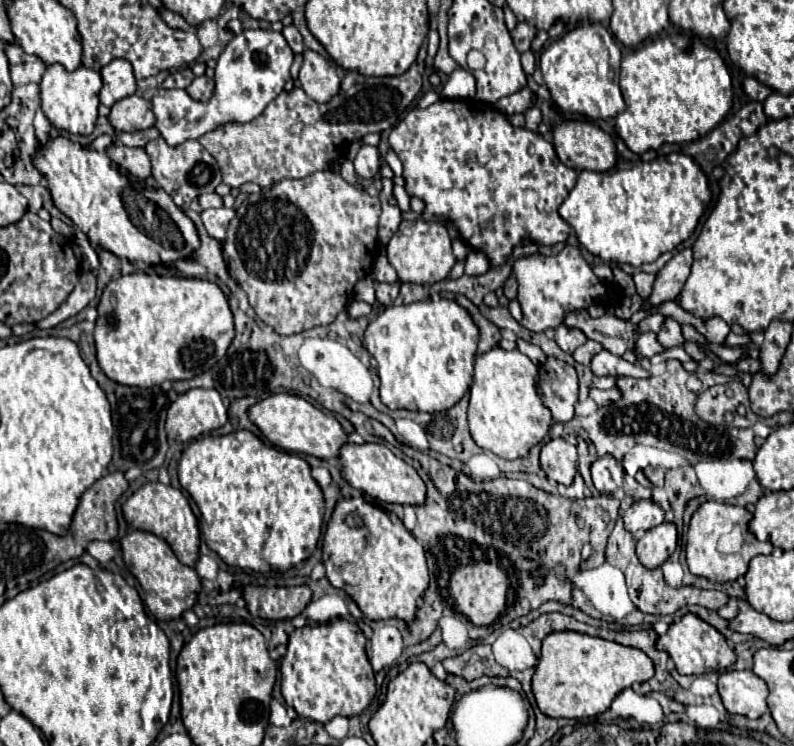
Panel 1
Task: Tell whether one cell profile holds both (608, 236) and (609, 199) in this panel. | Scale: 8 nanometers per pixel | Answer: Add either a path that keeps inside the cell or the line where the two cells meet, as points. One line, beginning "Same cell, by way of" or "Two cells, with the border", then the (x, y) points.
Same cell, by way of (604, 216)

